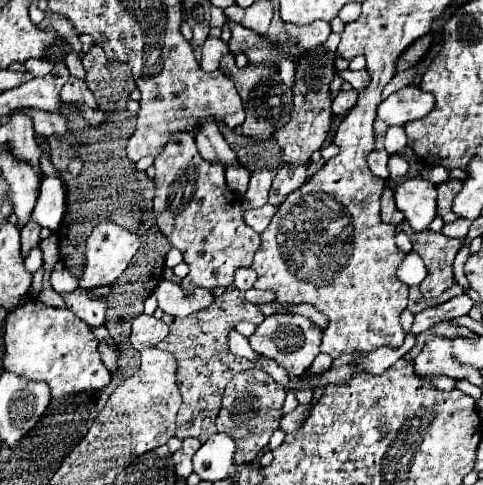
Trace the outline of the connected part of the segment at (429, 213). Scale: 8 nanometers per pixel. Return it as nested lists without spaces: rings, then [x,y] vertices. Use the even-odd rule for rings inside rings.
[[[421,177],[405,179],[395,189],[395,203],[415,233],[425,231],[437,215],[437,187]]]

